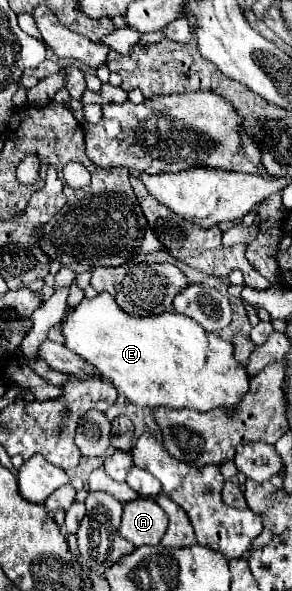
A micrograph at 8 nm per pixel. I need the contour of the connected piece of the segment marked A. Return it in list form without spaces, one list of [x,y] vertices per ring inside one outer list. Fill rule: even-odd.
[[[135,499],[123,505],[119,531],[135,547],[157,545],[167,531],[167,515],[155,501]]]

